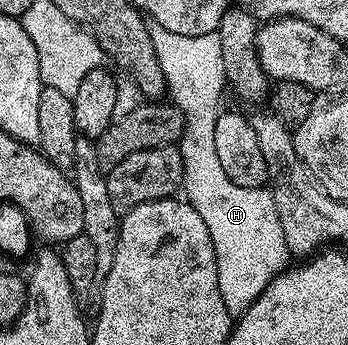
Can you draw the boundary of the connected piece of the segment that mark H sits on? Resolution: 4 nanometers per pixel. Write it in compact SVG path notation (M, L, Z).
M152 22L148 30L158 63L165 73L167 97L184 114L184 134L178 143L184 157L183 197L195 208L198 216L206 220L216 257L222 300L229 315L239 316L289 265L290 251L286 236L282 236L278 208L271 189L234 184L234 180L226 176L226 168L222 168L218 152L214 152L214 124L222 112L220 97L226 91L219 33L178 36L178 32L170 32L157 22Z

